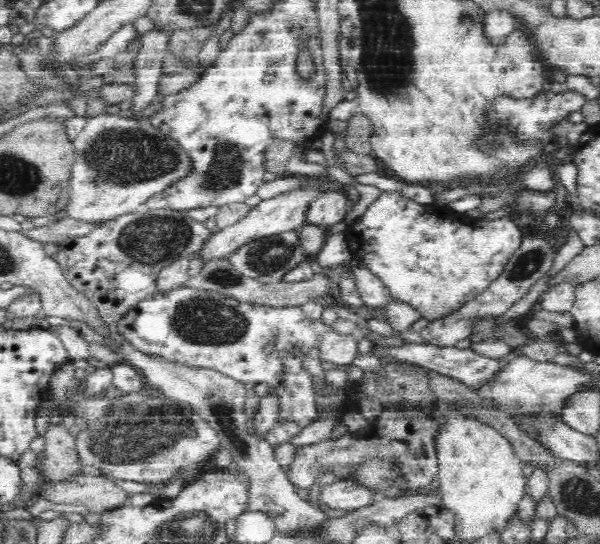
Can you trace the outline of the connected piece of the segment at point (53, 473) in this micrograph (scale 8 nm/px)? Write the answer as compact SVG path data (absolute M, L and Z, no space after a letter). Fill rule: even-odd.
M51 421L44 433L46 444L41 454L44 477L49 481L66 480L80 472L75 438L63 423Z

